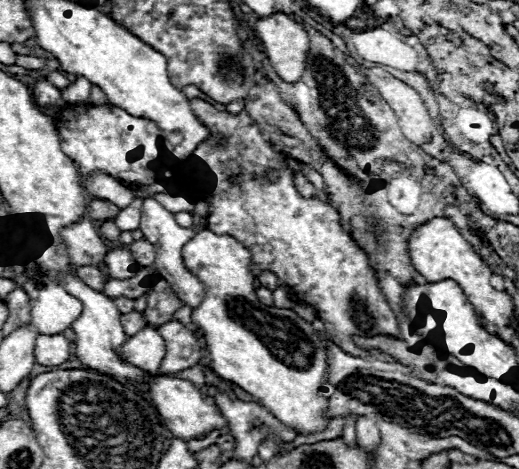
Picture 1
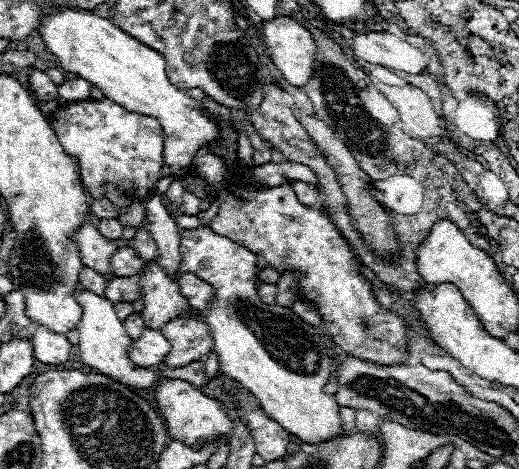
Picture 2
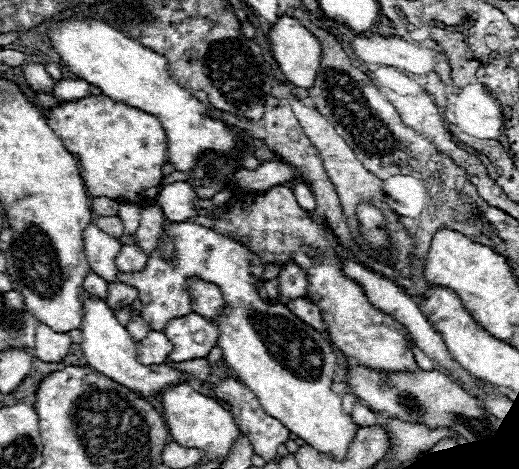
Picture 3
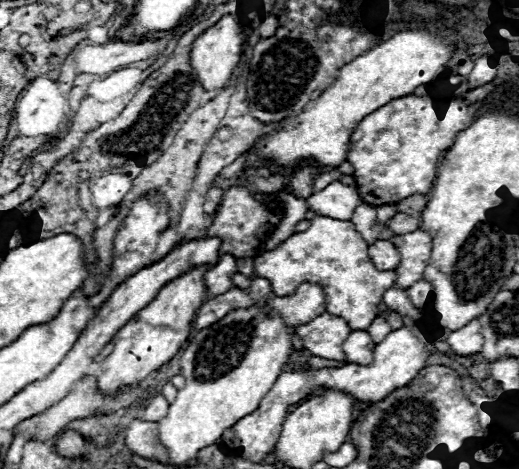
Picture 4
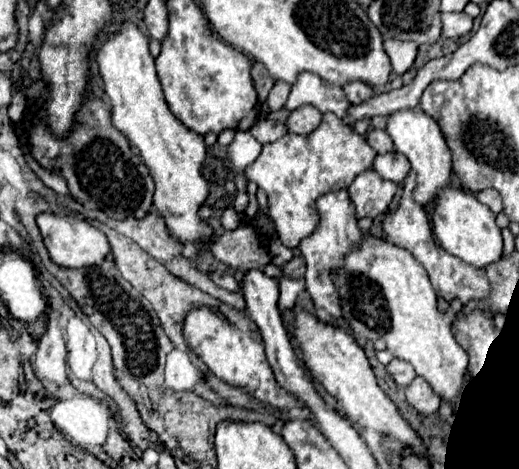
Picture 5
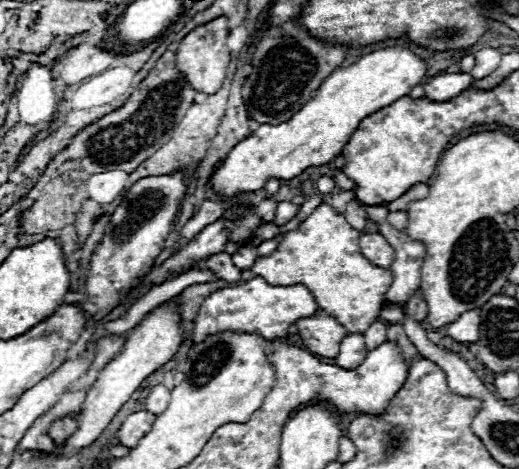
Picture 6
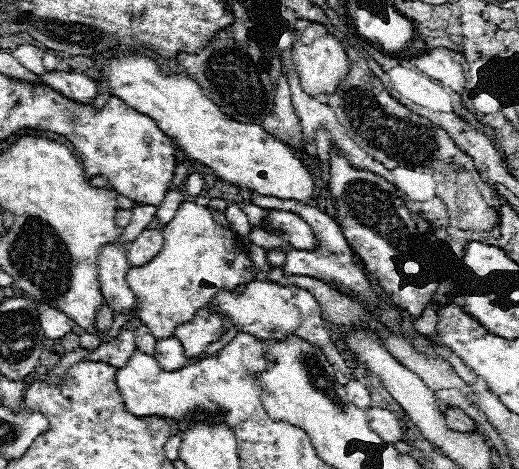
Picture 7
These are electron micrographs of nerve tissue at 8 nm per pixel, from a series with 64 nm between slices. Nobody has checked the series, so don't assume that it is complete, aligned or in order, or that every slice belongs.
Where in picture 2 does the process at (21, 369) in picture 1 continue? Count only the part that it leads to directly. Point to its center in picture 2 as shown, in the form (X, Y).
(15, 362)

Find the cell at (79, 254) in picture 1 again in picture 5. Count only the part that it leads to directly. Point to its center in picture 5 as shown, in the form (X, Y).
(309, 88)

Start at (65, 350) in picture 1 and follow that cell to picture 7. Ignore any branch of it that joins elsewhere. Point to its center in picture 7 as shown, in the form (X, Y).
(55, 325)

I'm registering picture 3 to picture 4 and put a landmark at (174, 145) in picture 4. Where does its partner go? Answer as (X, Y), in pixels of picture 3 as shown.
(344, 145)

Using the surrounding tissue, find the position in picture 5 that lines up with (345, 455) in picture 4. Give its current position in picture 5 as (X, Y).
(493, 199)

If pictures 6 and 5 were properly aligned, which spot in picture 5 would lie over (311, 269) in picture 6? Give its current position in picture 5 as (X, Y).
(304, 191)

